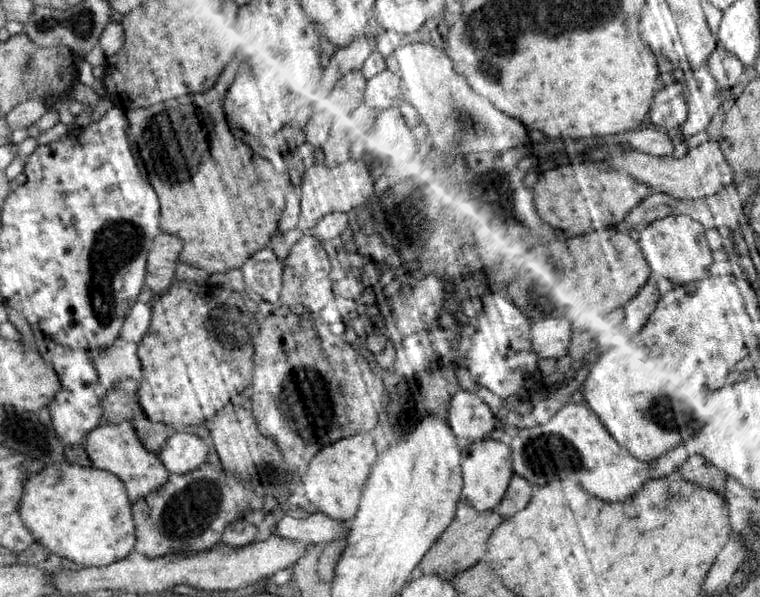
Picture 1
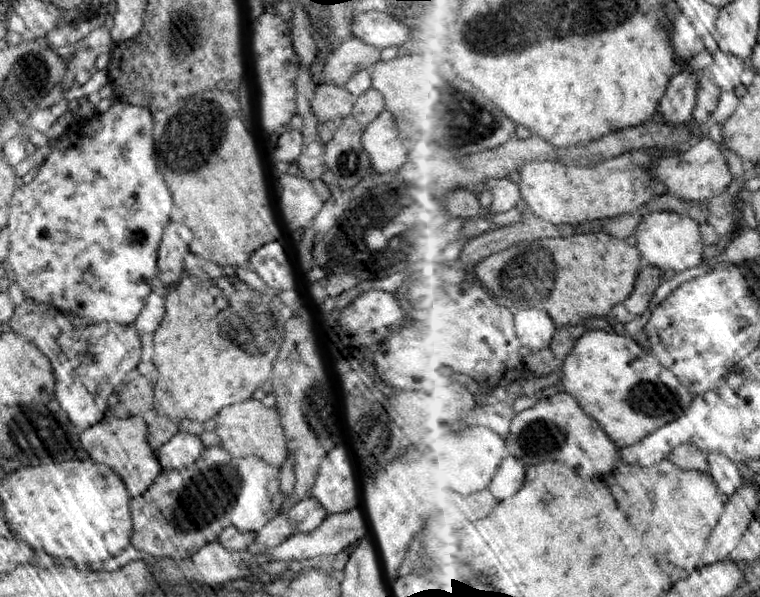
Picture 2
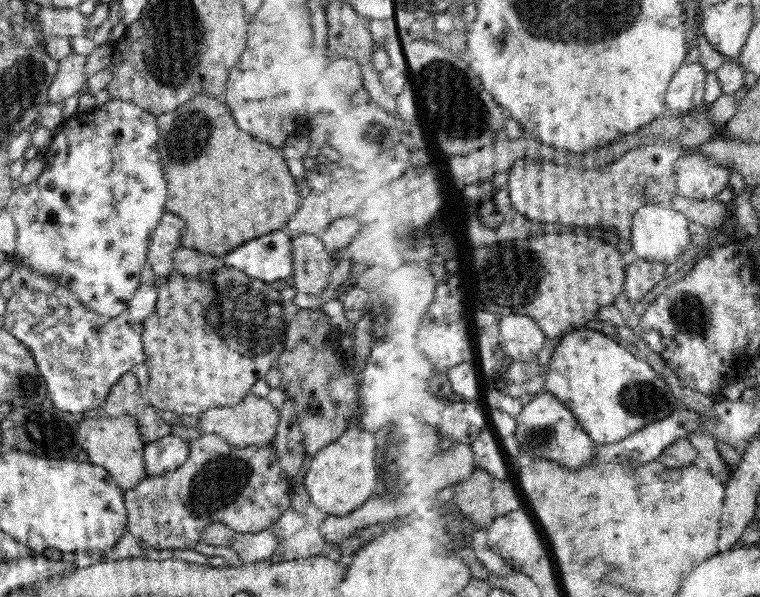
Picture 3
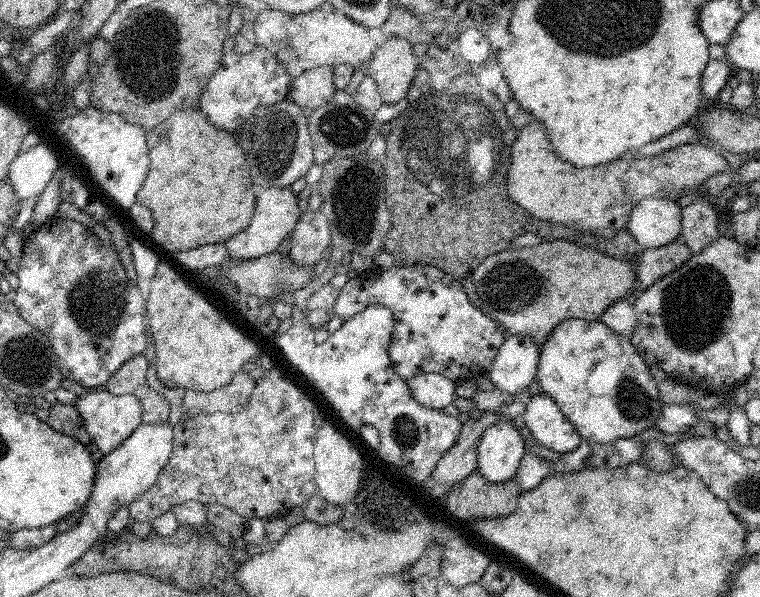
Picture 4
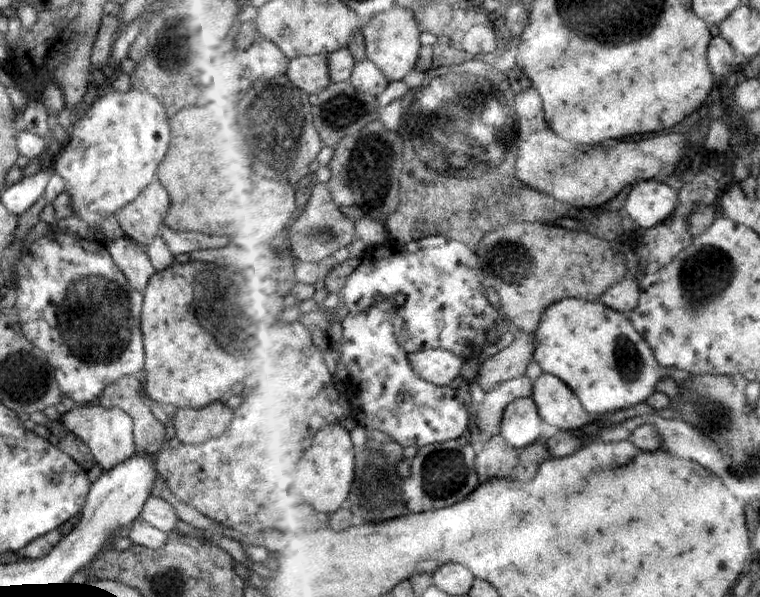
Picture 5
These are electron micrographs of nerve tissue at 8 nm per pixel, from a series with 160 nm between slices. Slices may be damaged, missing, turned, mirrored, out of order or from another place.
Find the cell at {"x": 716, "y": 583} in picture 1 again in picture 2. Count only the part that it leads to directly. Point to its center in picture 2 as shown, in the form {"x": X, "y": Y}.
{"x": 740, "y": 507}

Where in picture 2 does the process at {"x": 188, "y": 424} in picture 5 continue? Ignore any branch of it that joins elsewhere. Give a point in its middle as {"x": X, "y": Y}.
{"x": 247, "y": 429}

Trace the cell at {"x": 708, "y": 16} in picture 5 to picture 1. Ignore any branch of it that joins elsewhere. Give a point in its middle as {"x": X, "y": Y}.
{"x": 740, "y": 30}

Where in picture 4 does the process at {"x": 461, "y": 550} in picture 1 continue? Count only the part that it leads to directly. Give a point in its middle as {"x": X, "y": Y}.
{"x": 473, "y": 497}

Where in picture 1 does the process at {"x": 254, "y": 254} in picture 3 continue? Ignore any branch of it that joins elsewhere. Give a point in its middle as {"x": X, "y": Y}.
{"x": 264, "y": 274}

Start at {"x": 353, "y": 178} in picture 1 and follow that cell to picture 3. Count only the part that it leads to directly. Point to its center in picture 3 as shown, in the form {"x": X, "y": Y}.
{"x": 342, "y": 199}

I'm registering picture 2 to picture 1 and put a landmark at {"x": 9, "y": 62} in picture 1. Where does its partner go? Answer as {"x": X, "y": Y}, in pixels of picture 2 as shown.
{"x": 15, "y": 62}

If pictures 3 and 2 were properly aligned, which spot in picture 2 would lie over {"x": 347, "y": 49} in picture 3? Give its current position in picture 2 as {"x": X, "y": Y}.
{"x": 321, "y": 71}

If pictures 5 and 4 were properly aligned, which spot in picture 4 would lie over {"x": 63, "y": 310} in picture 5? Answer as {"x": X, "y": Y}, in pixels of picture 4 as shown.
{"x": 71, "y": 291}

